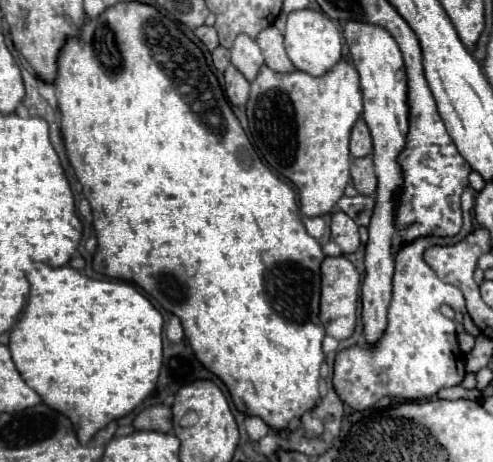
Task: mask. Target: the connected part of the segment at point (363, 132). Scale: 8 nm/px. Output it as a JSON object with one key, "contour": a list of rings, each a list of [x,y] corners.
{"contour":[[[362,119],[356,121],[352,129],[352,139],[350,139],[350,153],[352,157],[366,157],[372,155],[372,137]]]}

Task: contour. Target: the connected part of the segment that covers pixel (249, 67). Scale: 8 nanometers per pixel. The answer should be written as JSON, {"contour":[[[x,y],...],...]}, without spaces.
{"contour":[[[238,35],[234,45],[232,45],[232,65],[248,79],[248,81],[254,81],[262,63],[264,63],[264,57],[262,57],[262,51],[258,47],[258,43],[254,39],[250,39],[248,35]]]}

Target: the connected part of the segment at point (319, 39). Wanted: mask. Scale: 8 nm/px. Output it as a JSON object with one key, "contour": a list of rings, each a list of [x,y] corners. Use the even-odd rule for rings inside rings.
{"contour":[[[300,9],[288,15],[286,29],[284,29],[284,43],[286,43],[286,53],[290,61],[296,65],[296,69],[310,73],[314,77],[324,75],[342,57],[340,31],[336,29],[336,25],[330,21],[328,15],[324,15],[322,11],[314,11],[314,9]]]}

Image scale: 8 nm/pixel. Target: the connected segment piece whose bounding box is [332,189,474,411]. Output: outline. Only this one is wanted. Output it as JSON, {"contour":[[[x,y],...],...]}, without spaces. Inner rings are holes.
{"contour":[[[464,189],[462,193],[462,211],[464,225],[456,237],[434,239],[420,237],[412,243],[404,243],[396,253],[396,269],[392,277],[392,301],[388,307],[388,327],[376,345],[354,345],[336,353],[334,361],[334,391],[338,397],[356,411],[372,407],[384,395],[414,401],[428,399],[438,393],[442,387],[454,387],[462,383],[464,353],[456,343],[456,325],[452,319],[446,319],[440,313],[440,307],[446,305],[464,305],[464,295],[458,287],[444,283],[436,273],[426,265],[422,253],[428,245],[450,245],[462,241],[472,231],[472,211],[474,193]]]}

